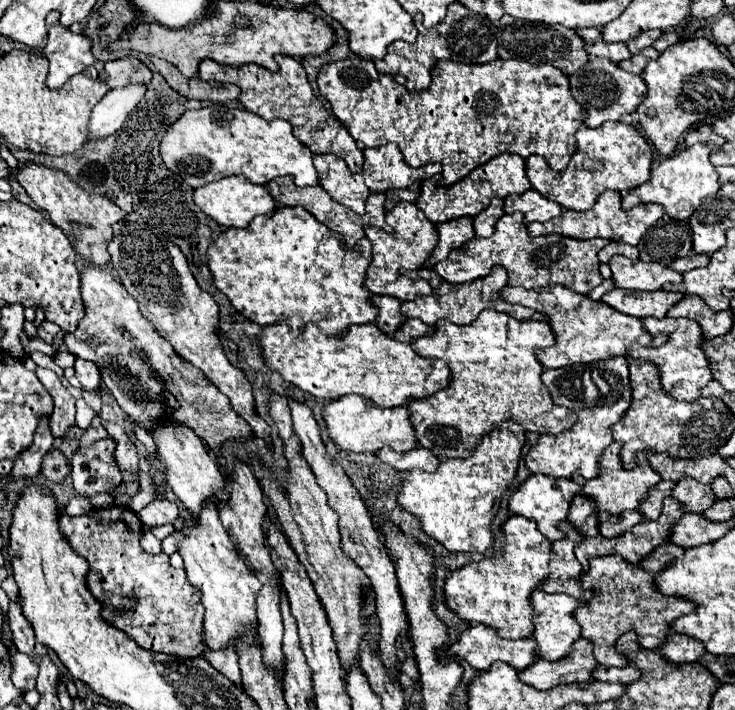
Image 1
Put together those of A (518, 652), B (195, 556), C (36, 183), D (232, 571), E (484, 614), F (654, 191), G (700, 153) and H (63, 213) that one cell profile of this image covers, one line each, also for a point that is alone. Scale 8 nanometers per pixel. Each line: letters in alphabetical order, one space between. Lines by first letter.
A
B D
C H
E
F G

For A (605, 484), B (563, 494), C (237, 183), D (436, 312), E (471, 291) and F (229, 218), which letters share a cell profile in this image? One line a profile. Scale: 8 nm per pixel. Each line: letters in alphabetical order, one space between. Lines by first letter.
A
B
C F
D E

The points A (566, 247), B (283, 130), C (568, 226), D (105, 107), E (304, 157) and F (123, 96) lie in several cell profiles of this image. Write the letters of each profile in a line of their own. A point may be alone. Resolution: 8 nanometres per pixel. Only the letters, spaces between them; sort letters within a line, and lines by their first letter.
A
B E
C
D F

